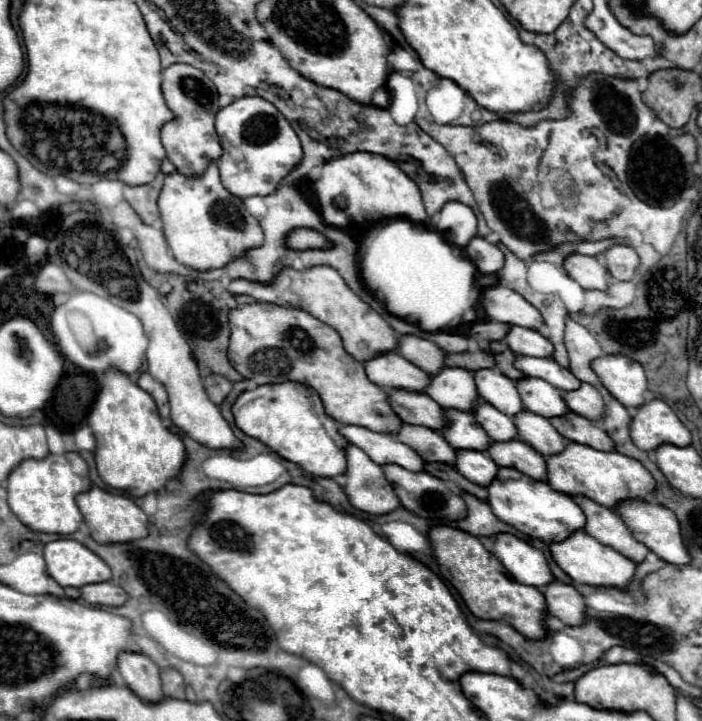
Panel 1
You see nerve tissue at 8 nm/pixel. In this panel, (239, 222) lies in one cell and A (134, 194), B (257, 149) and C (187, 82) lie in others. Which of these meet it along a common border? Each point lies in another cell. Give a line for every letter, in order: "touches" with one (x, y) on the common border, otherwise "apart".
A: touches (161, 188)
B: touches (223, 184)
C: touches (195, 176)

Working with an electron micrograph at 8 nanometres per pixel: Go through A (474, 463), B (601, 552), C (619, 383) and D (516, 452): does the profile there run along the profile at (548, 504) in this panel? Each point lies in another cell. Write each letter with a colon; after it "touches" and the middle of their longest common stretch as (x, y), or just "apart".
A: touches (494, 479)
B: touches (567, 538)
C: apart
D: touches (523, 473)

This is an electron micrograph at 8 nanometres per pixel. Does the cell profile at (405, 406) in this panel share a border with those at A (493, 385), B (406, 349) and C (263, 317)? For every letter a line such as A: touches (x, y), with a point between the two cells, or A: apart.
A: apart
B: apart
C: touches (393, 408)

